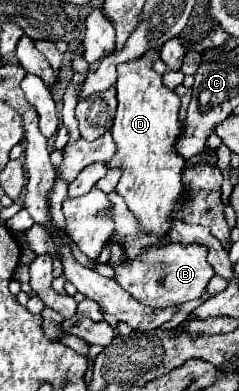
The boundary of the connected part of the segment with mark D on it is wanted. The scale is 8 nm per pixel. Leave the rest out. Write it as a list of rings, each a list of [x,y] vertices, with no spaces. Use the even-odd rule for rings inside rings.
[[[148,51],[140,59],[118,65],[118,111],[112,125],[112,137],[118,149],[108,161],[108,167],[122,169],[116,193],[124,197],[128,209],[138,219],[140,231],[164,239],[170,231],[176,203],[186,195],[186,185],[182,181],[186,161],[174,151],[174,143],[180,137],[180,99],[172,89],[162,85],[162,75],[152,69],[156,59],[158,51]]]

